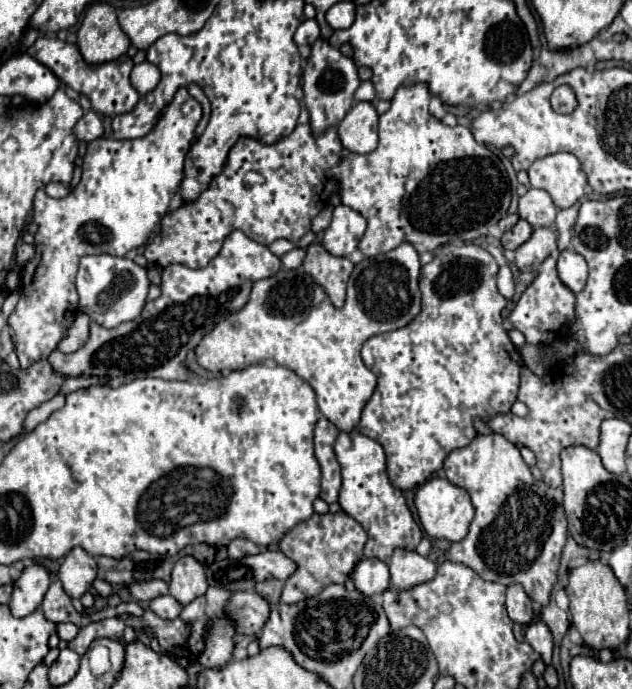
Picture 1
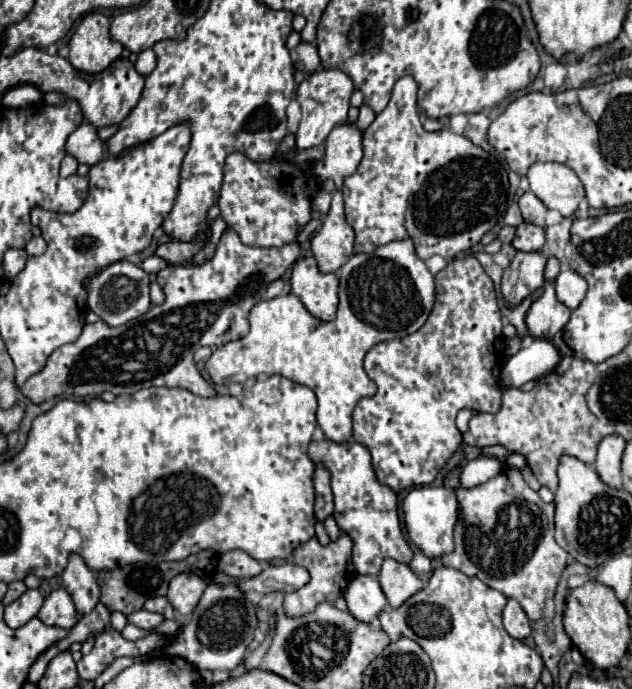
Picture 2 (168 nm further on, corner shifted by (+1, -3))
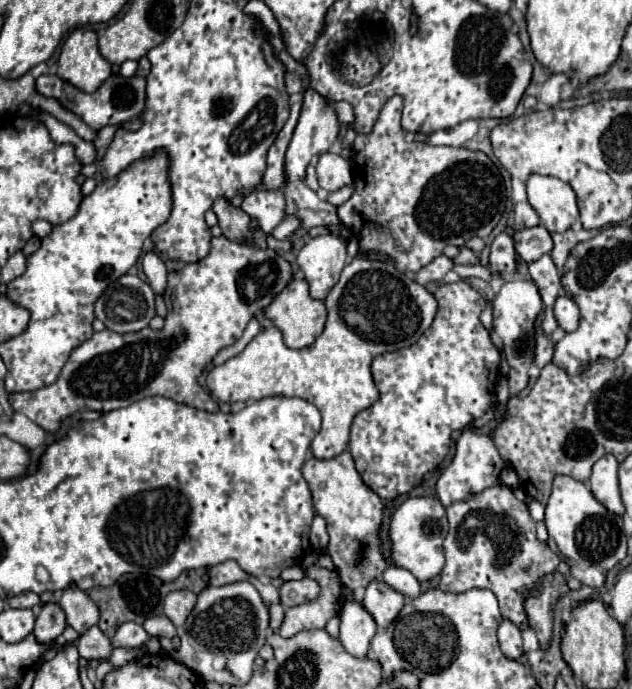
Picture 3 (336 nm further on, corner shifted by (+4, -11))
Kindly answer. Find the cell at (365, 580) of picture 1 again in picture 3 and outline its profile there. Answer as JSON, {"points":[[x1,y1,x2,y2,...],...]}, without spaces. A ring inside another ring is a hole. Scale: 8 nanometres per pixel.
{"points":[[347,600,341,610,341,636,345,650,357,658,365,658,369,650,369,642,377,632,377,624,365,606,357,600]]}

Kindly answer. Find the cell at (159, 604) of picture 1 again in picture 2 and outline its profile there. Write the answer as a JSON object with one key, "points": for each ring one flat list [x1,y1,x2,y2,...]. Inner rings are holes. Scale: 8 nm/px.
{"points":[[138,610,128,614,128,622,144,630,156,630,162,624,162,620,164,620,162,616,156,616,154,612,148,612,148,610]]}

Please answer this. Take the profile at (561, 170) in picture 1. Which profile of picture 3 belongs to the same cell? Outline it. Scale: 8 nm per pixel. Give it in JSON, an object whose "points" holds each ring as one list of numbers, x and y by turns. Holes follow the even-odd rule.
{"points":[[531,174,527,180,527,196,549,232,565,232,579,218,577,196,559,178]]}

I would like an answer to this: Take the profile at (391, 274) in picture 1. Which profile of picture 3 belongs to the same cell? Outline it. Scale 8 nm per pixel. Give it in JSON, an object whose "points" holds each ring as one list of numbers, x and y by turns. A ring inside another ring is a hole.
{"points":[[355,258,351,264,347,264,341,272,339,282,331,288,331,292,325,298,327,304,327,322,323,334,309,346,301,350,293,350,285,346,283,334,279,328,269,326,257,334,241,354,233,356,221,366,215,366,207,374,207,388,211,396,223,402,237,402,237,400,259,400,265,396,297,396,303,398,311,404,315,404,323,416,321,430,311,442,311,450,315,458,333,458,339,456,349,442,349,428,359,410,369,408,377,398,379,390,373,384,371,378,371,360,377,354,383,352,393,352,403,346,415,344,421,334,431,326,435,314,437,314,437,300,435,296,403,272,397,272,391,262,381,262,381,260,367,260,367,258],[403,320,411,320,417,324,415,330,407,330,403,326]]}

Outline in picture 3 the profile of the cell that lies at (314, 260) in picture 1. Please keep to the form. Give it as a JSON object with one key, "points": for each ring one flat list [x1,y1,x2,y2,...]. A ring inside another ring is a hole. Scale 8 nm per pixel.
{"points":[[293,278,281,294,275,296,275,300,267,306,265,316,283,332,285,344,289,348,305,348,315,342,315,338,323,332,325,320,327,320,327,308,323,300,315,300,309,294,309,284,305,278]]}

